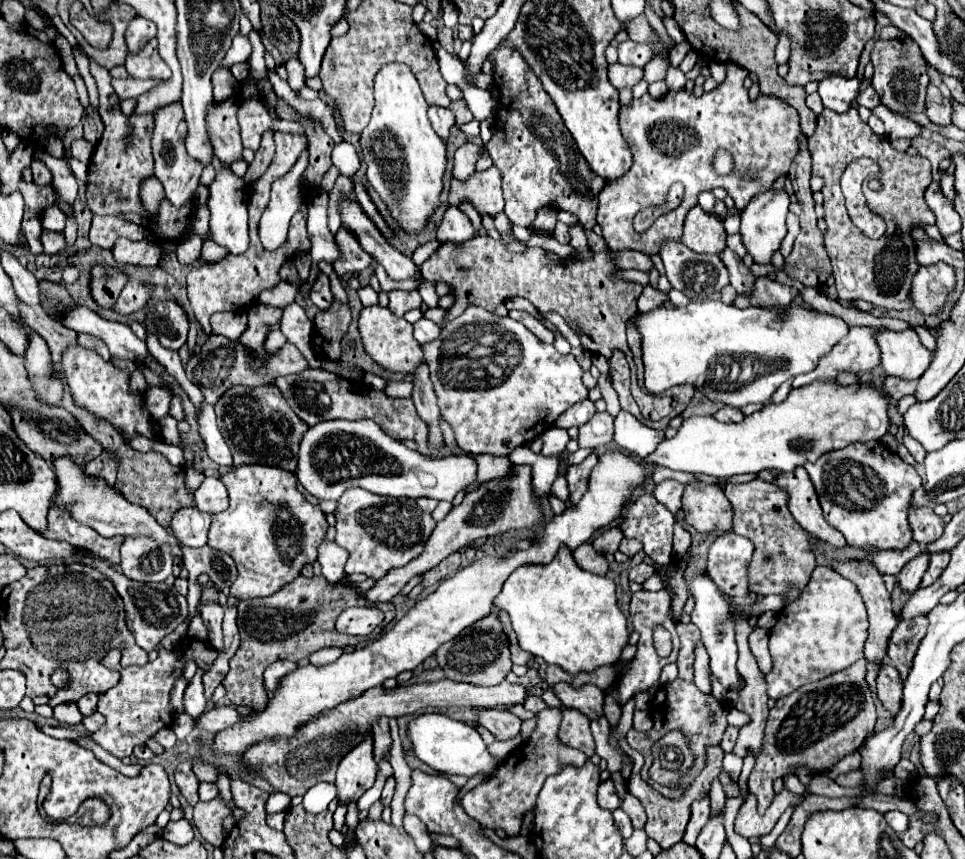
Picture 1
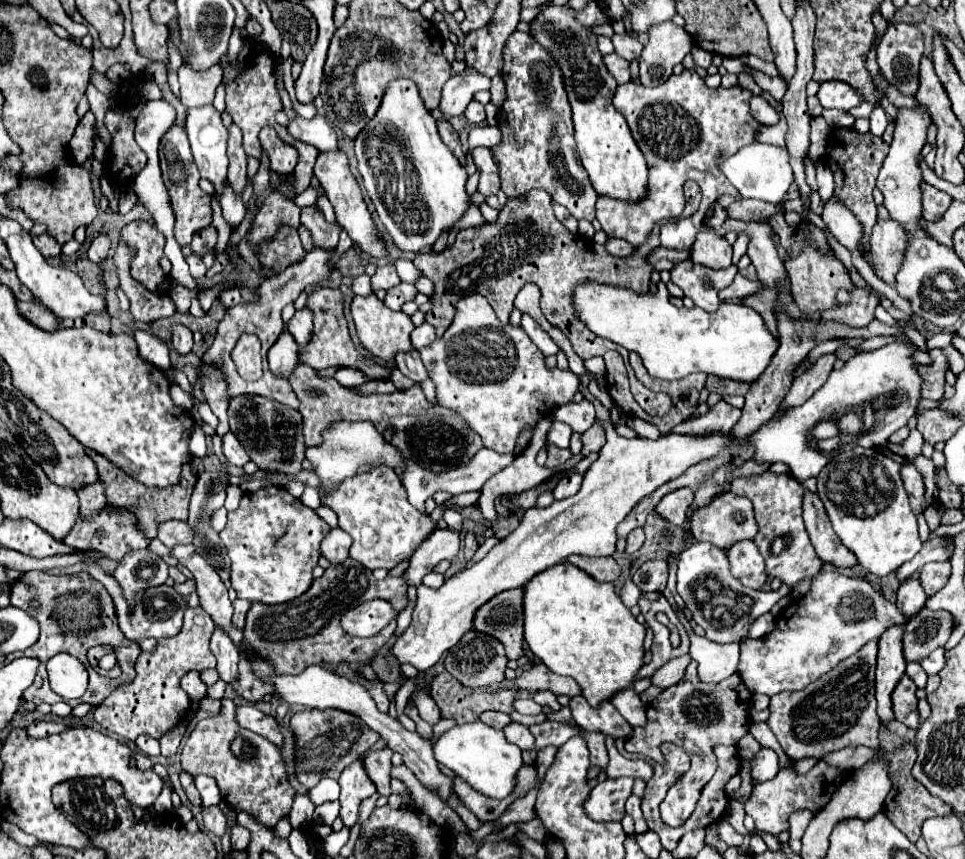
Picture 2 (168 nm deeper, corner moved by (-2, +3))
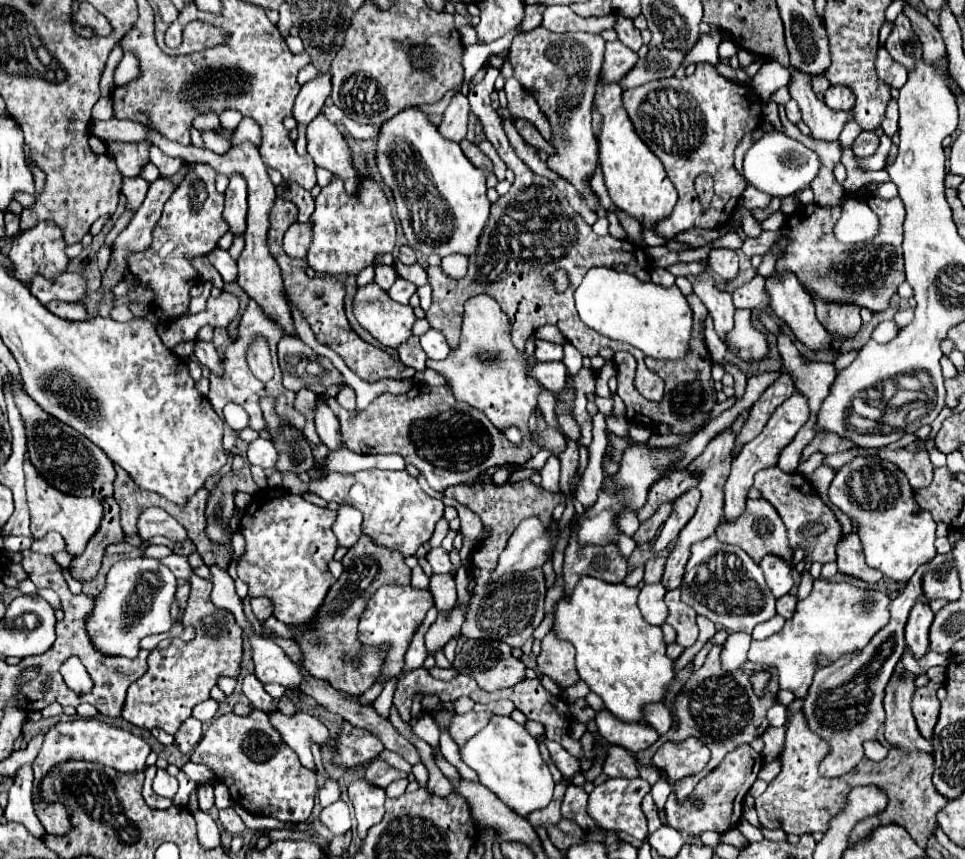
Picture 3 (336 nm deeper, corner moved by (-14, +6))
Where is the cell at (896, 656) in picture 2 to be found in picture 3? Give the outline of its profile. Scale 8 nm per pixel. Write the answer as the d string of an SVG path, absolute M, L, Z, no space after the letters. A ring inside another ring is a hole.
M898 662L896 670L902 670L902 674L906 674L906 682L894 682L894 676L892 676L892 680L886 686L886 696L884 696L884 710L886 710L884 736L886 736L888 742L892 742L894 746L902 748L904 752L908 752L908 750L926 750L926 752L930 750L932 752L932 744L928 740L924 740L922 734L918 732L914 716L912 716L912 710L910 710L910 700L912 700L912 694L916 690L916 686L914 686L914 678L916 676L912 672L908 672L902 662Z

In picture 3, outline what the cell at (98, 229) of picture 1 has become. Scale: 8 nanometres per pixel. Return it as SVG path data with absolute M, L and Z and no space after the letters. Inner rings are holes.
M186 164L186 174L182 176L174 194L168 198L158 226L154 226L150 248L128 258L130 272L140 280L142 286L154 290L156 306L170 318L176 318L188 310L190 288L198 280L198 272L190 266L190 258L204 256L214 250L218 238L228 232L226 220L222 218L224 194L214 188L214 176L216 170L210 164Z

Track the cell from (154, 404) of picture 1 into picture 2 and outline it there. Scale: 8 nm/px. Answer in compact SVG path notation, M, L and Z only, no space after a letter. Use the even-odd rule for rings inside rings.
M172 385L172 397L174 397L174 403L178 403L180 407L186 407L186 409L192 409L192 397L178 385Z

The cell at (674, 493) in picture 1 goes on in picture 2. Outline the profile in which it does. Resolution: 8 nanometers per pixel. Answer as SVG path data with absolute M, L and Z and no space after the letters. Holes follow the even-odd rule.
M682 487L662 497L662 501L656 505L656 513L670 525L682 525L686 521L686 509L690 507L692 499L694 499L694 491Z

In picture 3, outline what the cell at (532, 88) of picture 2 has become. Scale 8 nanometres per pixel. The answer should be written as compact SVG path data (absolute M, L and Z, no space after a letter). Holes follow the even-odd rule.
M542 26L538 30L518 34L508 54L508 60L514 66L514 78L536 98L540 112L550 124L550 144L554 146L554 154L548 156L546 164L558 176L576 186L588 208L594 212L598 206L598 194L592 190L590 178L598 166L598 146L592 132L592 98L598 72L602 68L602 58L602 36L588 32L554 34Z

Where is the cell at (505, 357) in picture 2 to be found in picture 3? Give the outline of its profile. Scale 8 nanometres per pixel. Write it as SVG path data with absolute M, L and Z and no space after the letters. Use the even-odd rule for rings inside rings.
M486 294L474 296L464 306L460 346L452 348L444 360L428 359L426 366L440 372L454 396L486 414L498 430L504 432L510 426L516 426L522 434L528 434L528 420L538 408L542 384L528 374L528 368L536 364L536 358L514 346L508 326L510 318L506 318L506 312L502 312L494 298Z

